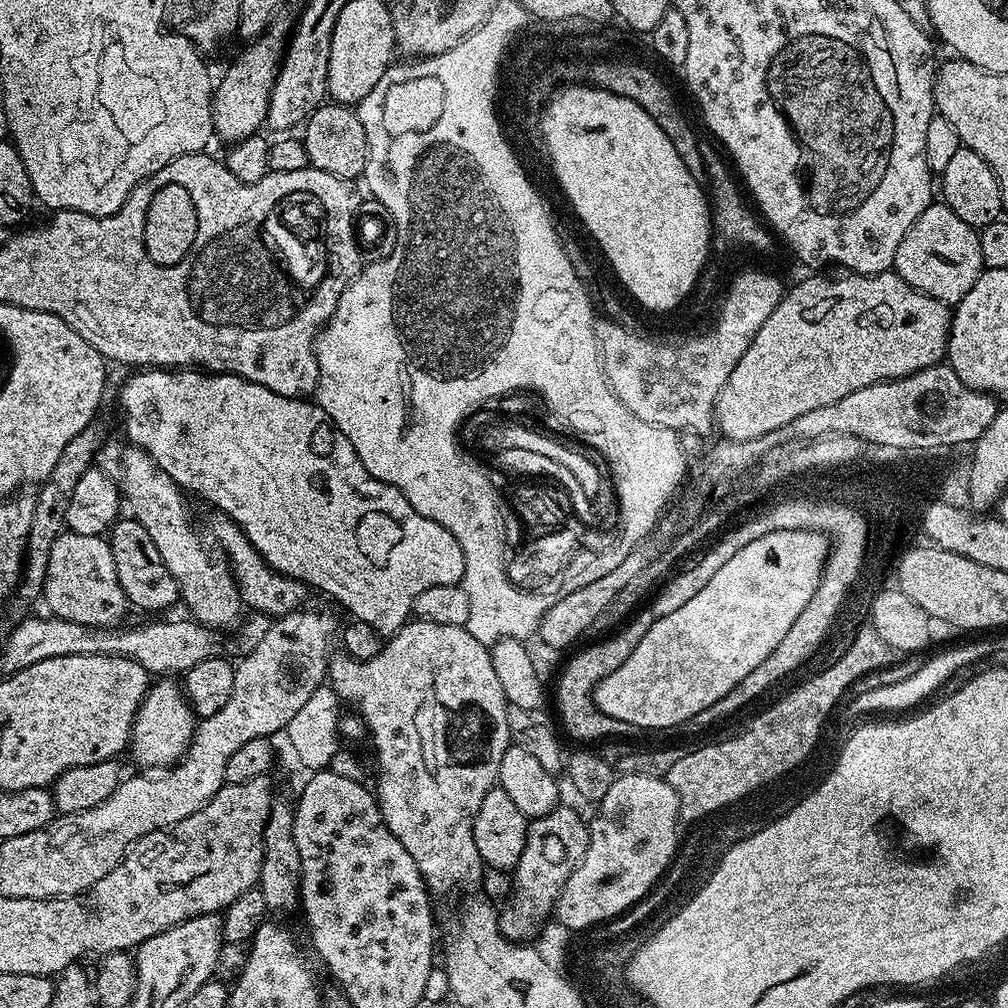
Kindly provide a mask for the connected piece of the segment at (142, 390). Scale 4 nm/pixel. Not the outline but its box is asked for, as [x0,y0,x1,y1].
[120,370,464,638]

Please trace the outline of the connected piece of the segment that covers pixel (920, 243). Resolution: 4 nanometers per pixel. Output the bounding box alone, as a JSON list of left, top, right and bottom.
[895,202,984,306]

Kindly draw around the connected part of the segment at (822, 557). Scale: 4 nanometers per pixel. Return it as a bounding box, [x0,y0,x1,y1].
[595,529,829,730]

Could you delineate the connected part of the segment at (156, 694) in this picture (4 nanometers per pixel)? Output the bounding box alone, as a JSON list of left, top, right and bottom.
[130,678,198,766]

